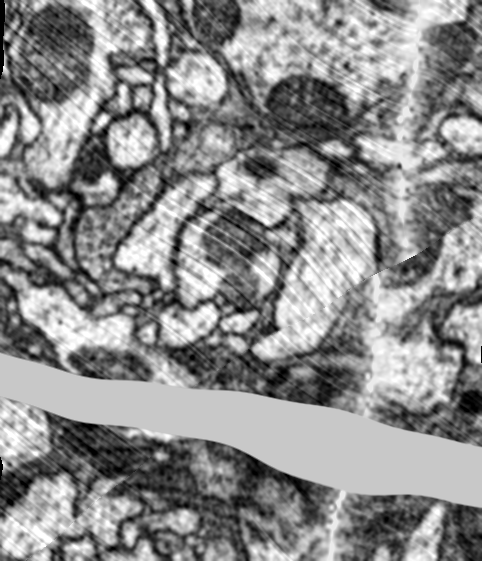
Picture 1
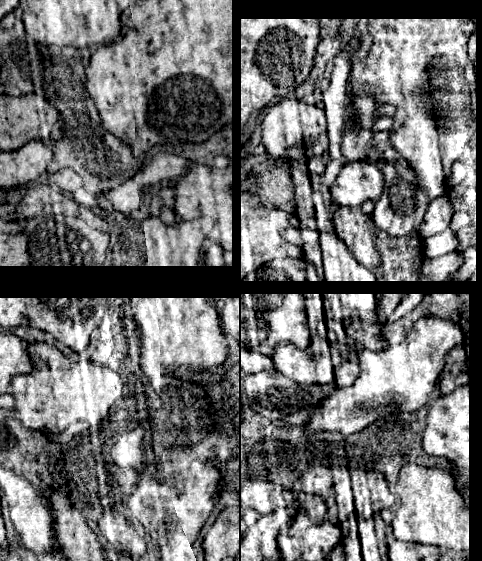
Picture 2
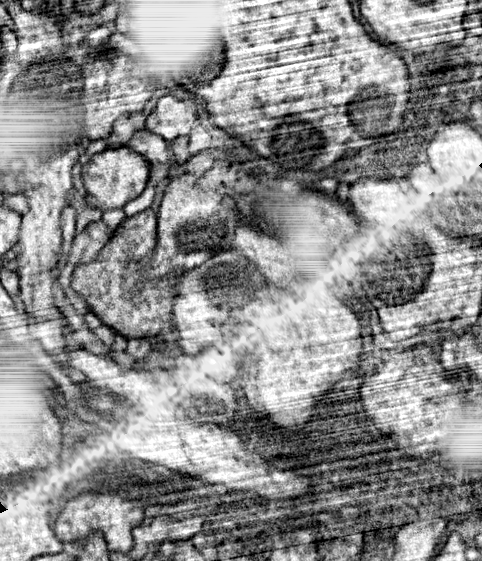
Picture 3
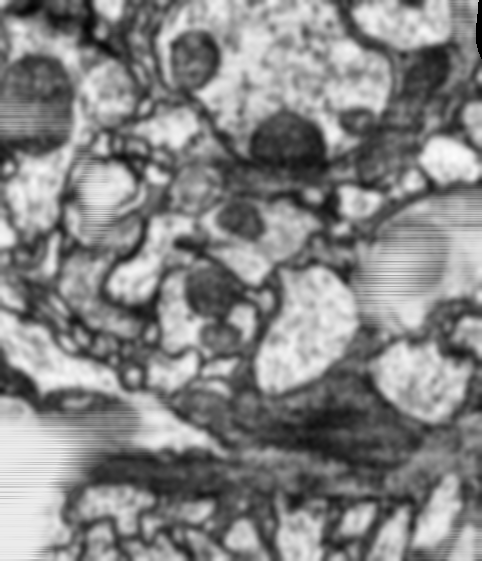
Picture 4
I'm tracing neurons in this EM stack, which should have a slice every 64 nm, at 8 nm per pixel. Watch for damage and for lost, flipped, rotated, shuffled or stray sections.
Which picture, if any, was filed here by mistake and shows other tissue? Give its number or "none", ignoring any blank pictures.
none

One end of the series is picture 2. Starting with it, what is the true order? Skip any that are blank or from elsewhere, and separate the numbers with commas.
2, 1, 4, 3

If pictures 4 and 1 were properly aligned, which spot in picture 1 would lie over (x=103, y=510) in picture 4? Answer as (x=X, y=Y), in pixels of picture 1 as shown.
(x=84, y=527)

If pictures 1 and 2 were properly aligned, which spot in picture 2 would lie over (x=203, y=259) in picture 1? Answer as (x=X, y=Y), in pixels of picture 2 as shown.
(x=284, y=301)

